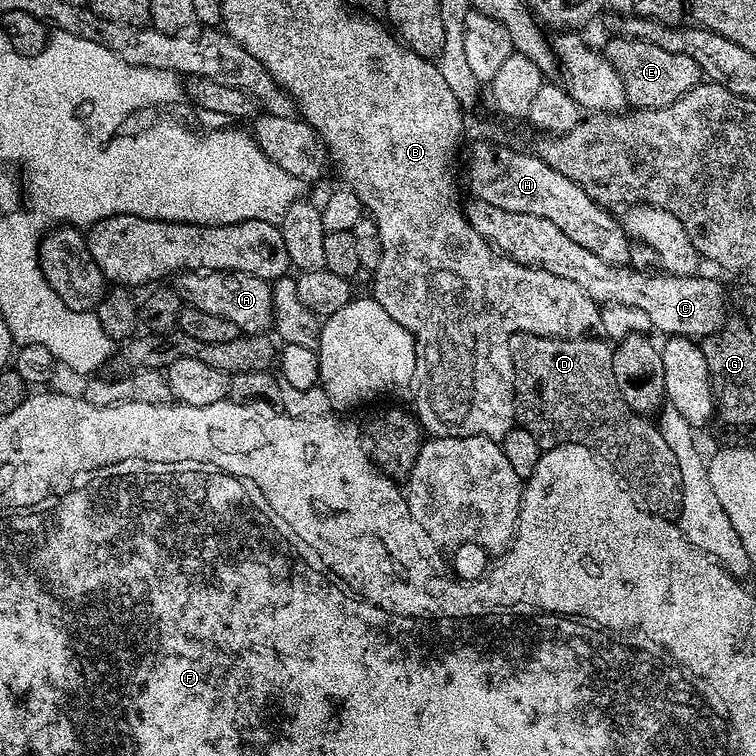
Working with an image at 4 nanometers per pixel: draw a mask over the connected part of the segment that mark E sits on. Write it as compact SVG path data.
M612 38L608 45L603 45L602 51L614 70L618 70L633 109L670 106L702 80L694 58L686 58L686 54L670 54L670 50L662 50L662 46L654 46L654 42Z

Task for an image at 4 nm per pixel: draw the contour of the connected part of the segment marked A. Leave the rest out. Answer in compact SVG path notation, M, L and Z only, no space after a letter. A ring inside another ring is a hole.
M201 270L179 273L175 280L176 292L187 307L206 310L206 314L218 314L222 318L230 318L230 322L234 322L234 326L238 326L243 335L259 336L273 327L272 284L261 276L252 276L249 272Z

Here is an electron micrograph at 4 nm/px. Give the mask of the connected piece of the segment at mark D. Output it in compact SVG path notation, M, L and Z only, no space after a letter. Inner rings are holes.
M516 332L508 339L508 355L513 391L516 393L516 415L519 427L530 430L541 449L575 446L594 450L615 470L617 476L631 488L636 499L648 511L665 518L679 517L684 507L682 470L678 470L678 458L660 433L659 427L649 417L640 413L622 398L618 382L614 378L612 348L604 338L591 340L591 335L563 338L538 336L529 332Z

